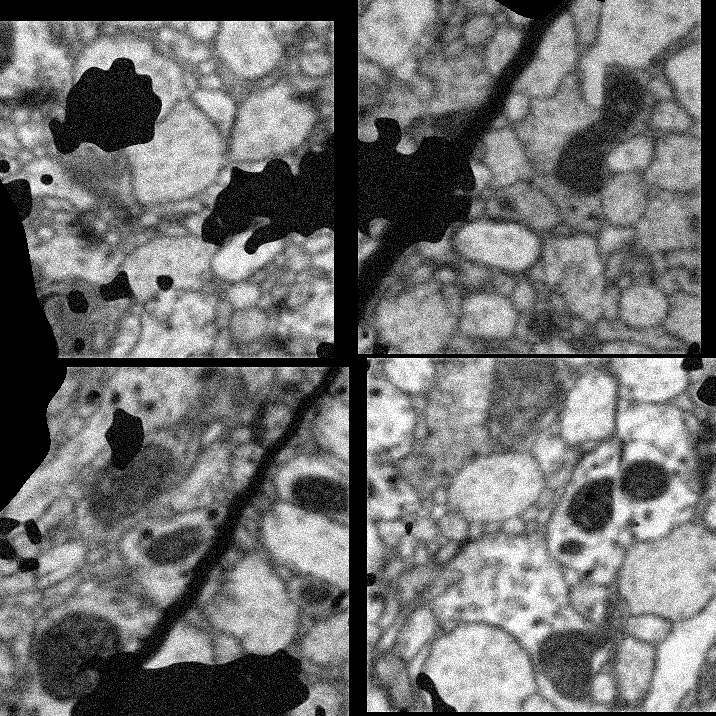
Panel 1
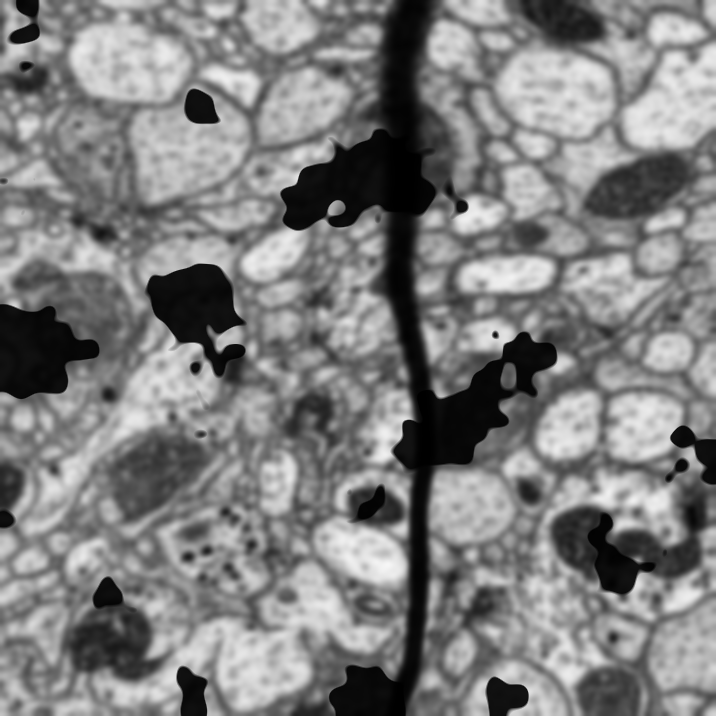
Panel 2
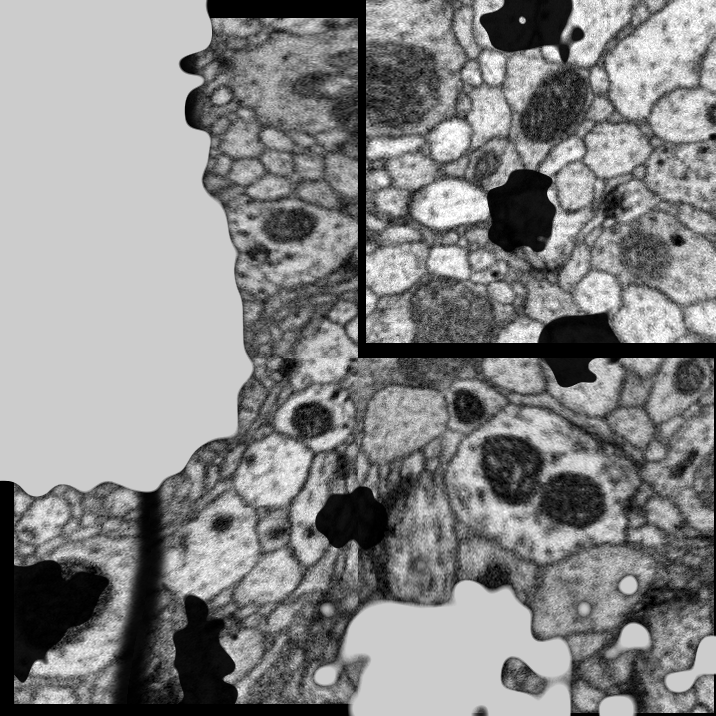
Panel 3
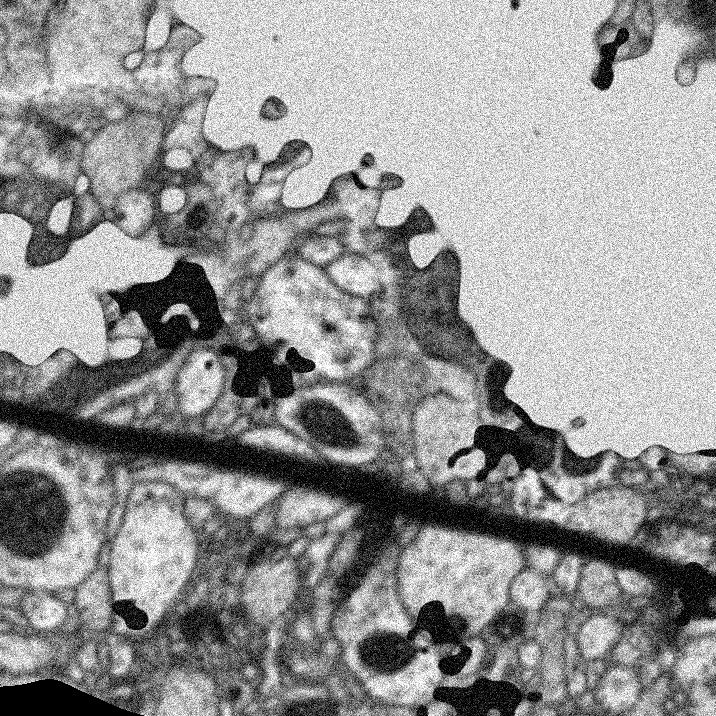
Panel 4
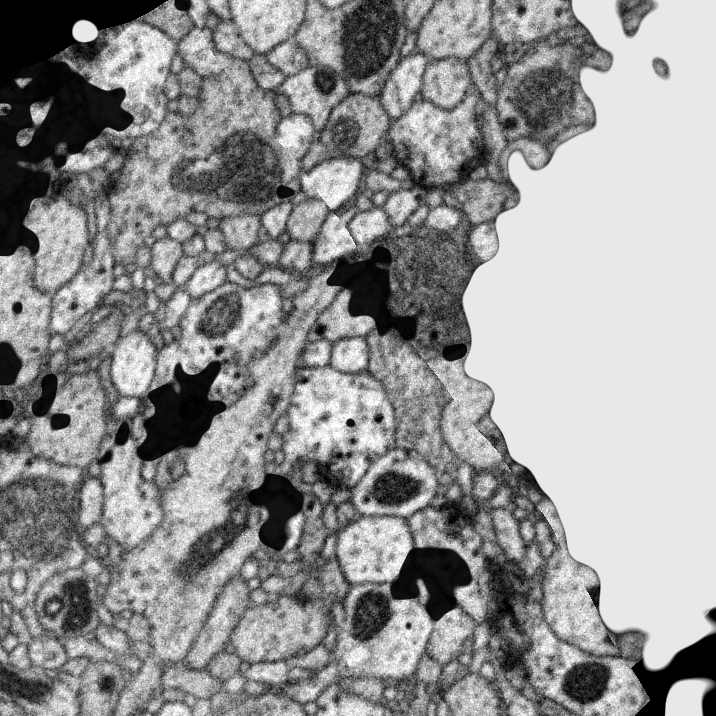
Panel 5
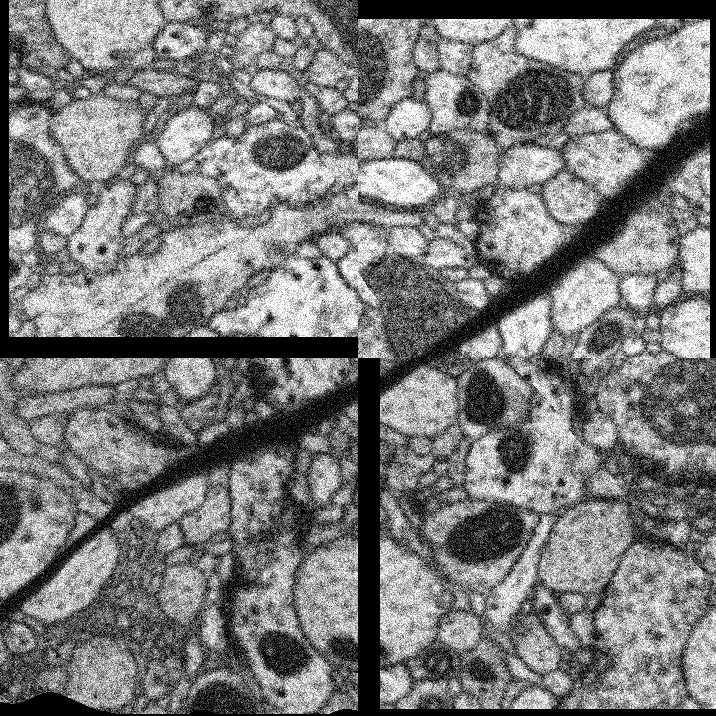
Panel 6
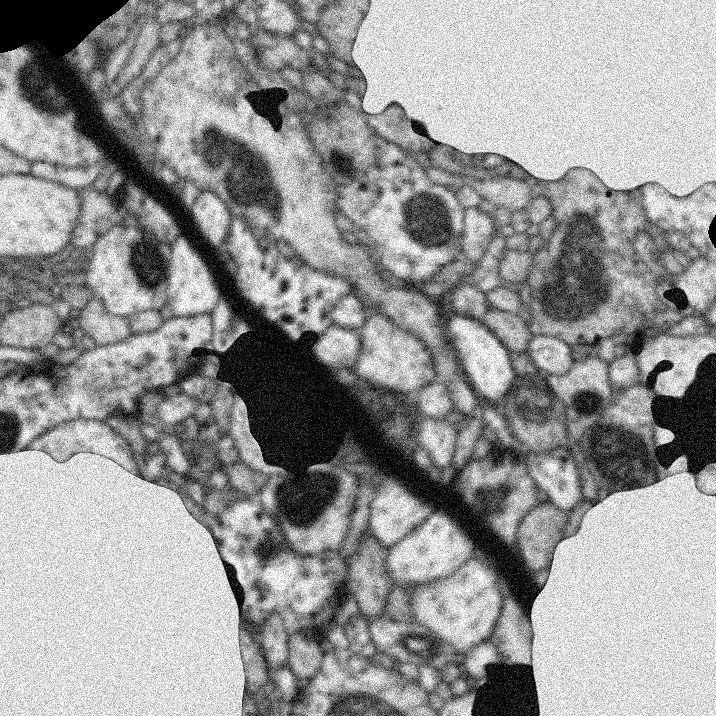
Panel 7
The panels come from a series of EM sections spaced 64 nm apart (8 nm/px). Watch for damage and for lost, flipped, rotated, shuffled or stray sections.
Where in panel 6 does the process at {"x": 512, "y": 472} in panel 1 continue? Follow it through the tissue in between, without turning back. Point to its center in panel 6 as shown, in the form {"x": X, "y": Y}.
{"x": 407, "y": 396}

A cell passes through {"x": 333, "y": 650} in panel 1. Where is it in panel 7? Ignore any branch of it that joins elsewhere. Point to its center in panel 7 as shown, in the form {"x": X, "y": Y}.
{"x": 106, "y": 331}

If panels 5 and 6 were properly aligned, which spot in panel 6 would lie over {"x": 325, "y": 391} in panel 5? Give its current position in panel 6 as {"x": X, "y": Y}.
{"x": 318, "y": 281}

